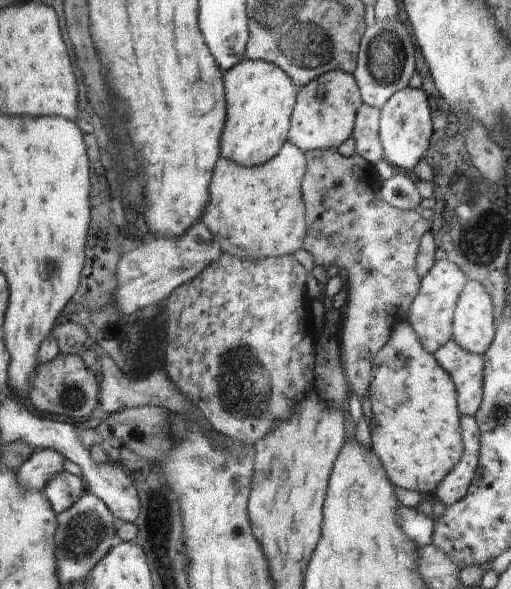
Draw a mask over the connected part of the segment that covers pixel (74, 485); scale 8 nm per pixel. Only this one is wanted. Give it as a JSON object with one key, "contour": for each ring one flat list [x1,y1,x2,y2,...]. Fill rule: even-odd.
{"contour":[[63,471,56,474,43,491,54,506,56,513,68,511,87,494,87,482,84,476]]}

